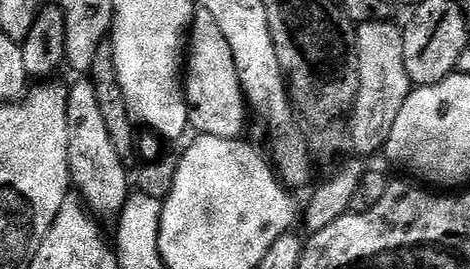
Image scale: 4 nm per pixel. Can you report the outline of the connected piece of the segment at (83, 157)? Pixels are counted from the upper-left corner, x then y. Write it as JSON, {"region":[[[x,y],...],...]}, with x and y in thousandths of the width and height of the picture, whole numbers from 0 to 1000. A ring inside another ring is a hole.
{"region":[[[168,290],[143,331],[143,498],[147,506],[147,632],[151,636],[151,680],[157,710],[172,732],[196,803],[213,822],[243,822],[266,766],[274,732],[270,706],[272,613],[249,572],[240,528],[232,513],[232,468],[223,468],[223,439],[215,428],[215,394],[206,383],[206,335],[191,294]]]}

